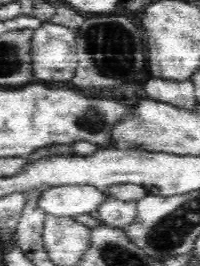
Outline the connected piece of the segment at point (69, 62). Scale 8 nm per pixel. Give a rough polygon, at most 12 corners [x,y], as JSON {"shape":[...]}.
{"shape":[[43,22],[33,30],[36,80],[71,80],[77,32]]}

